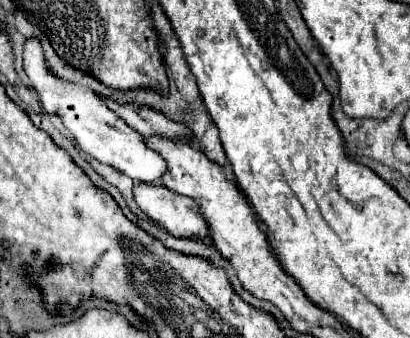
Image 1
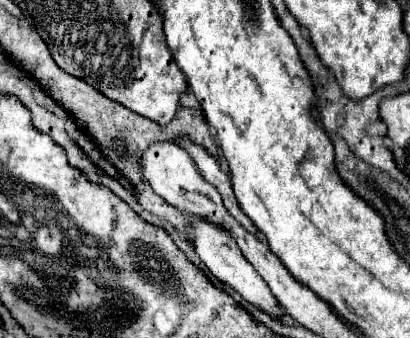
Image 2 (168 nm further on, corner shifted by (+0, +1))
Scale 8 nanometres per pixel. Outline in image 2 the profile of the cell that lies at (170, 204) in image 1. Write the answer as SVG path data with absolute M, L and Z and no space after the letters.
M190 216L190 222L192 222L192 244L198 252L198 256L202 258L202 262L210 268L210 272L226 286L234 288L246 302L254 304L256 308L260 308L262 312L270 314L272 318L276 320L282 320L282 316L286 314L286 310L278 304L278 300L274 298L274 294L270 292L268 284L262 280L262 276L254 270L254 266L242 256L240 248L236 248L236 242L230 240L230 236L226 232L222 232L222 228L216 228L212 224L208 224L206 220L200 220L200 218L192 218Z

